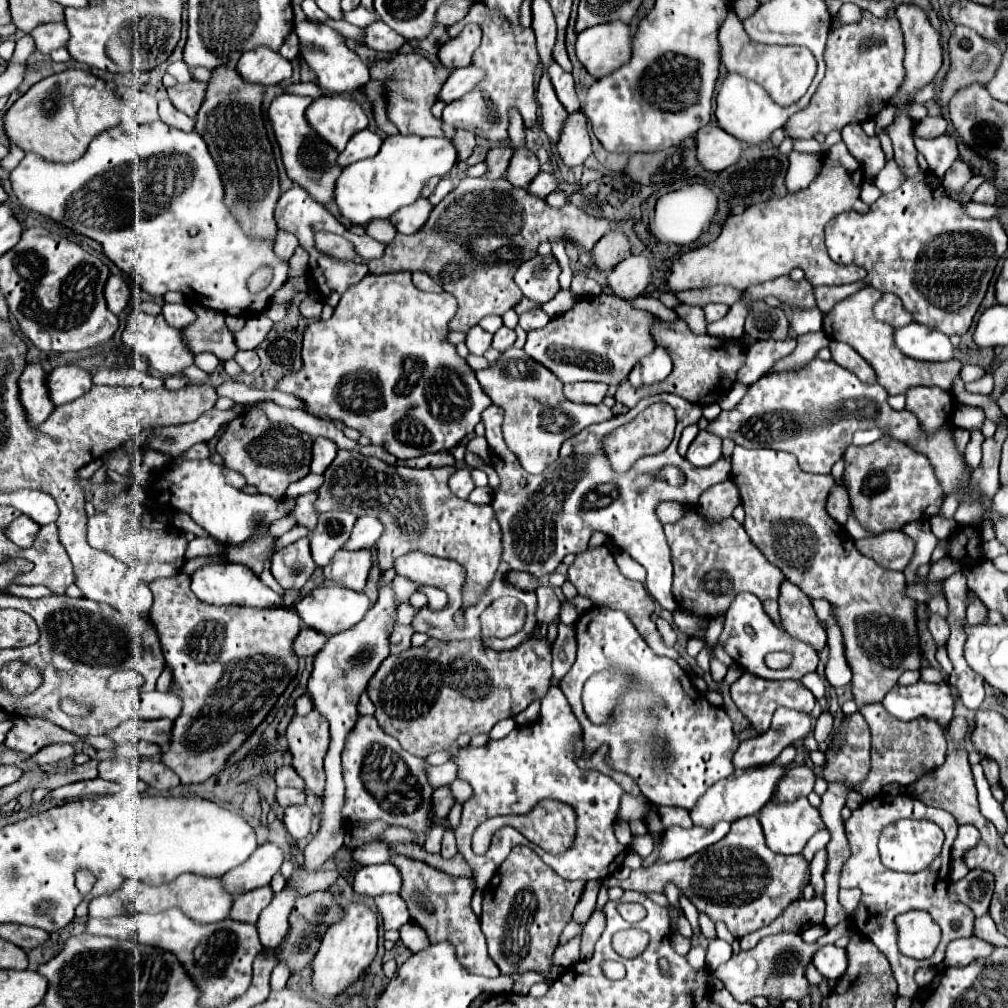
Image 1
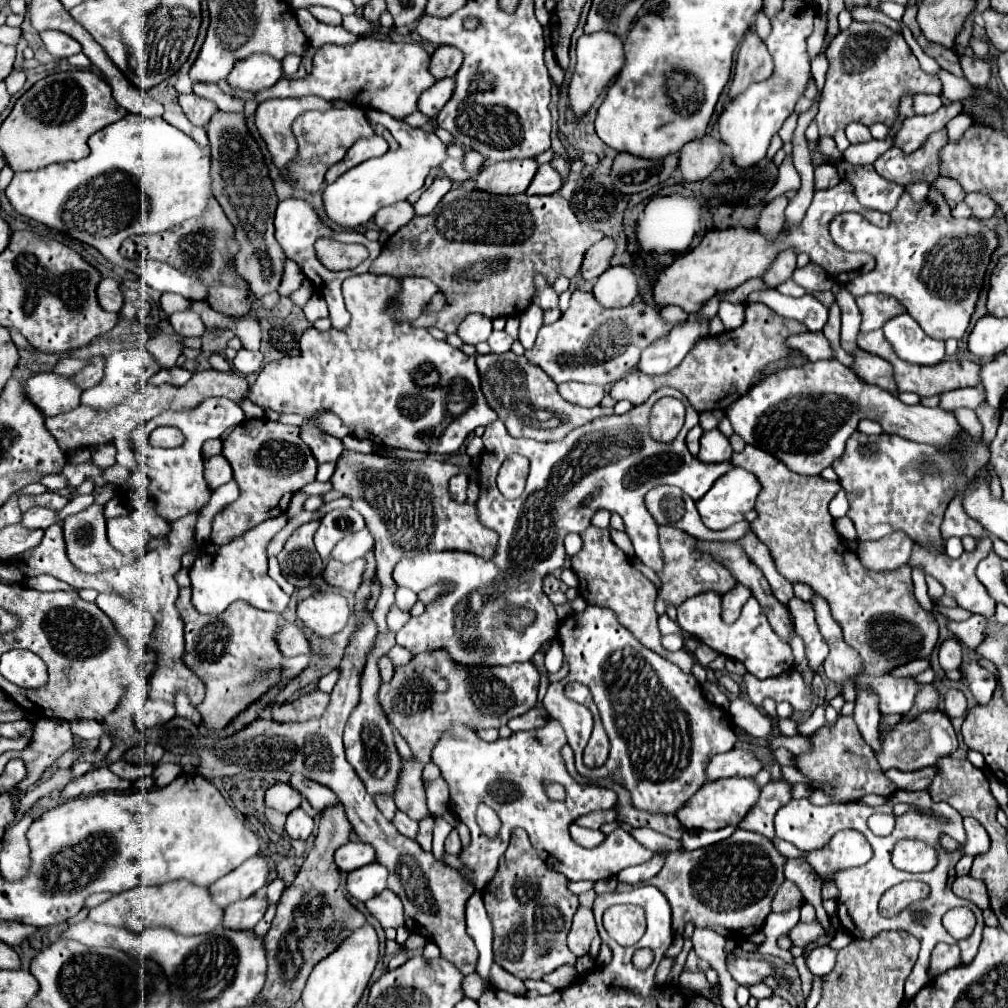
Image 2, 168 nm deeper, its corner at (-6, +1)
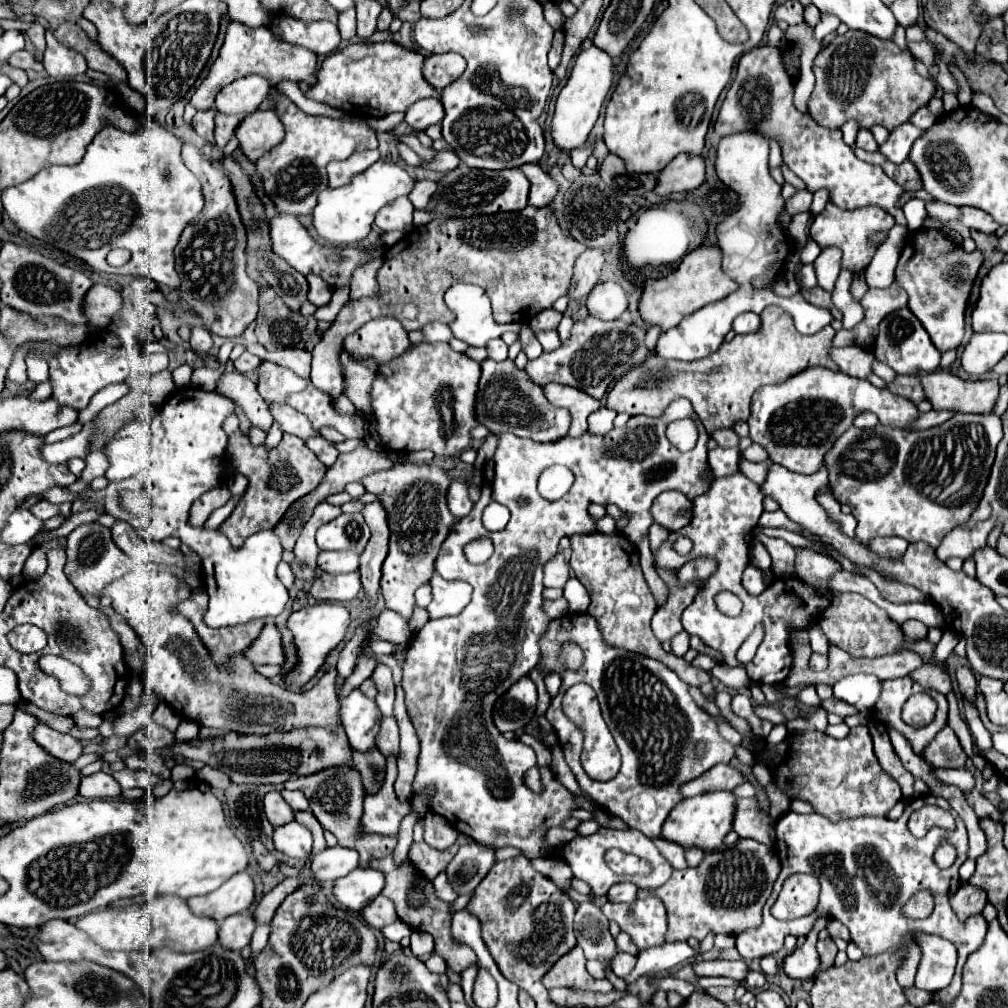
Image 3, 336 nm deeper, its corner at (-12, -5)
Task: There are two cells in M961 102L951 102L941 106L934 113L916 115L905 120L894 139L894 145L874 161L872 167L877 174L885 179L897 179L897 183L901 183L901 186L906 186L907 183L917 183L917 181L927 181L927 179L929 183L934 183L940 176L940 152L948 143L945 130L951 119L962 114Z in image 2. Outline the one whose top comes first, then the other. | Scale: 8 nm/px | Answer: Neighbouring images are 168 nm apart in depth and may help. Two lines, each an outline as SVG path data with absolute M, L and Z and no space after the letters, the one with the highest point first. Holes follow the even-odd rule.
M955 101L941 106L941 108L931 114L916 115L905 120L894 139L894 146L899 147L905 153L917 151L925 146L929 136L935 132L946 130L951 119L962 114L962 101Z
M942 131L930 135L925 146L909 154L893 145L874 161L872 167L885 179L897 179L901 186L927 179L934 183L940 176L940 152L947 143L946 132Z

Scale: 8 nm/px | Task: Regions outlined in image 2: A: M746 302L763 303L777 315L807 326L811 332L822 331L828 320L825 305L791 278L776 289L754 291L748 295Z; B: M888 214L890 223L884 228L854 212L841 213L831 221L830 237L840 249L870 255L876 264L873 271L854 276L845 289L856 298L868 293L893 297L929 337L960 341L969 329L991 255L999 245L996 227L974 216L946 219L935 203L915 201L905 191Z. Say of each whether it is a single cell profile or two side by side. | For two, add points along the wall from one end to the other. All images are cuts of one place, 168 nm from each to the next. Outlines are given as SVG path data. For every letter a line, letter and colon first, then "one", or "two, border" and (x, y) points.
A: two, border (775, 290), (795, 297), (807, 293)
B: one

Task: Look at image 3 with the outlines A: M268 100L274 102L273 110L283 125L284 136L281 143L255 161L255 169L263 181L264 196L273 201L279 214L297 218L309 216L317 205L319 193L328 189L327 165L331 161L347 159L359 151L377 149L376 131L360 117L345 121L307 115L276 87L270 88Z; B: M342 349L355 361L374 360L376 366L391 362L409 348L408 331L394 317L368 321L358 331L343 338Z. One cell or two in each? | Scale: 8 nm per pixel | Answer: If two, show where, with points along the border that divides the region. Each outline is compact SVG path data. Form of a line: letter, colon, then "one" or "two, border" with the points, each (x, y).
A: one
B: one

